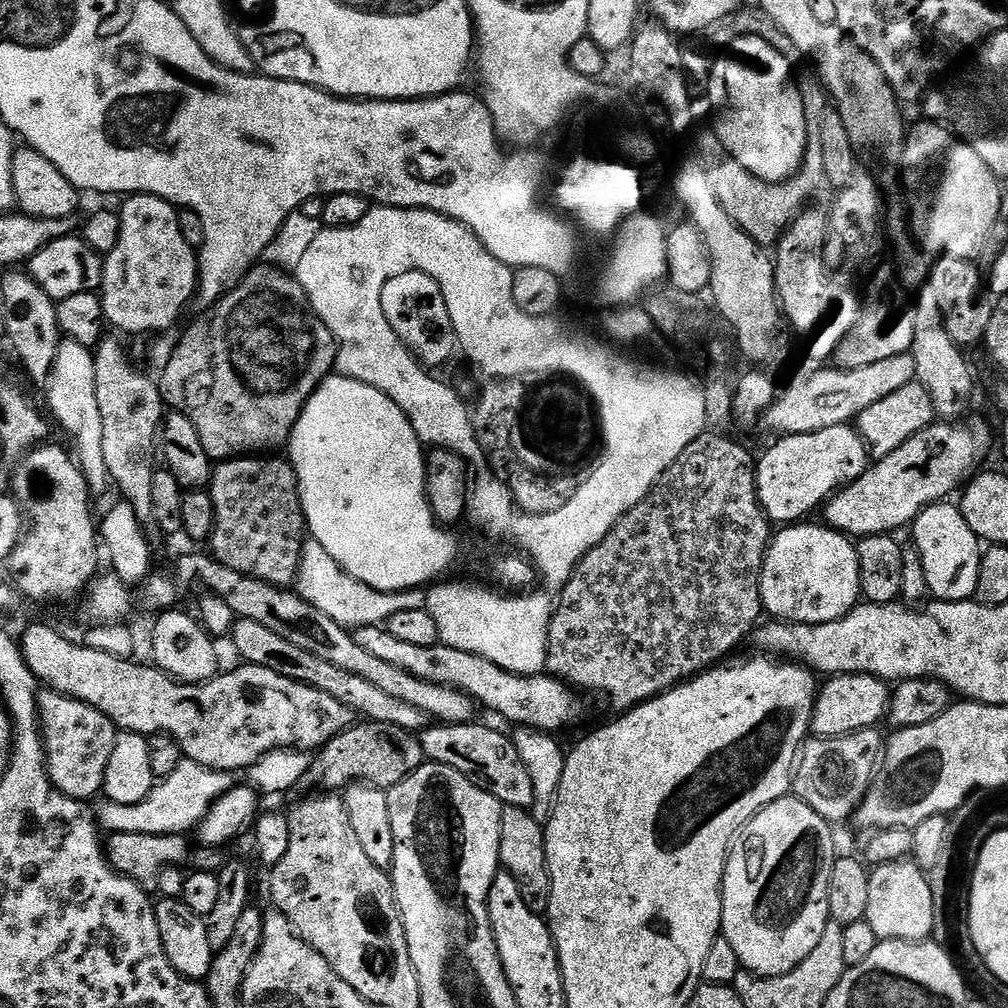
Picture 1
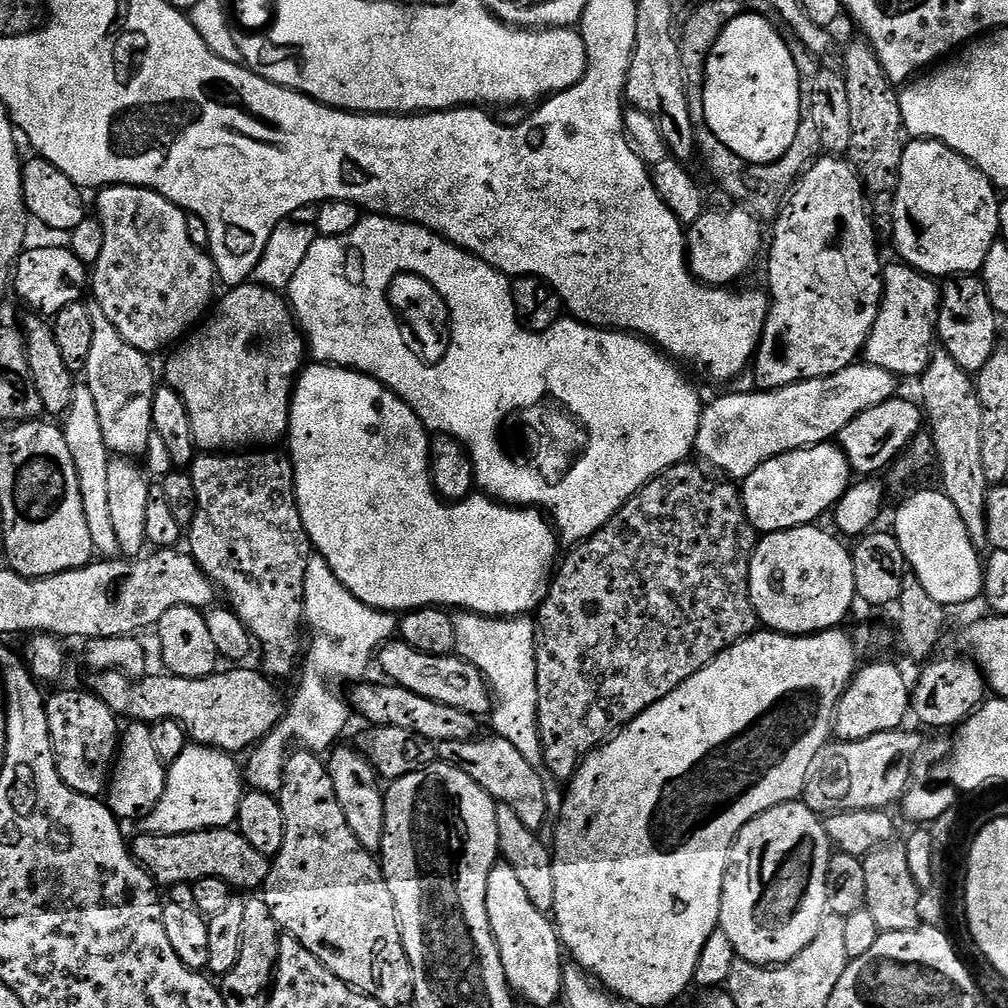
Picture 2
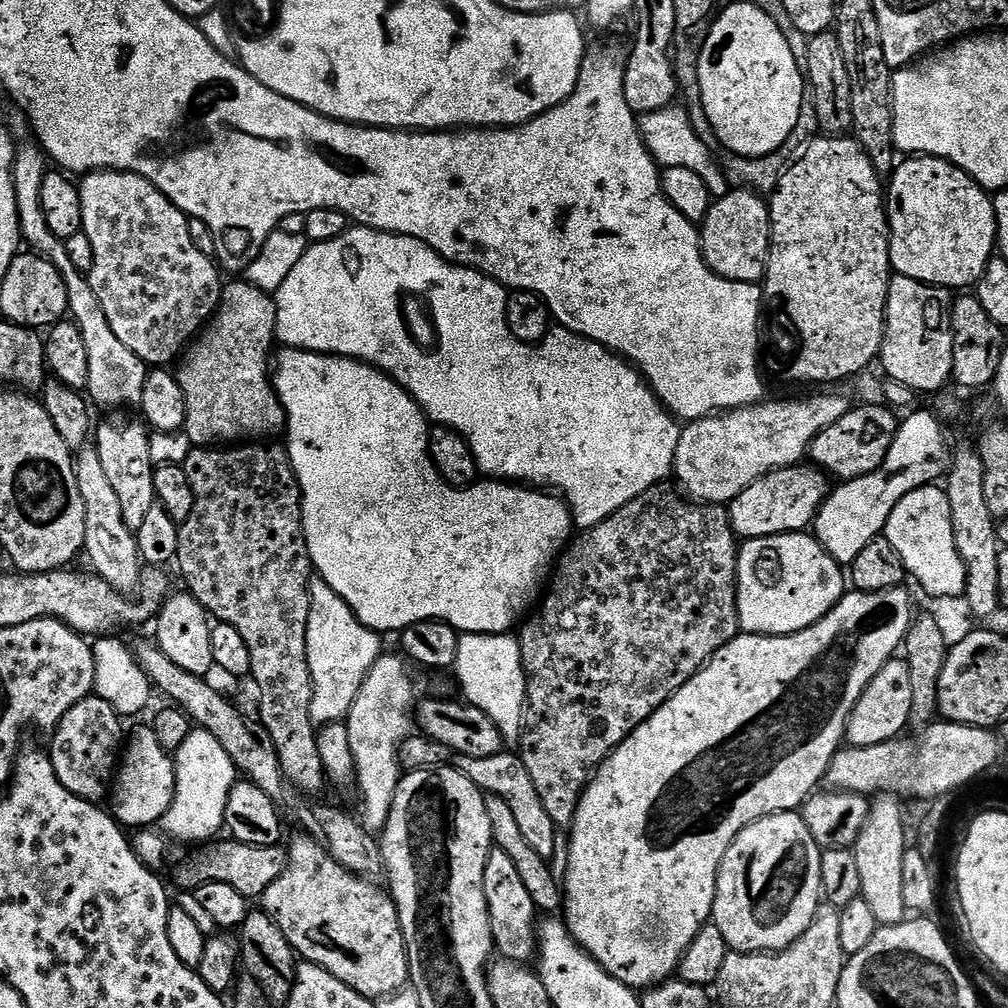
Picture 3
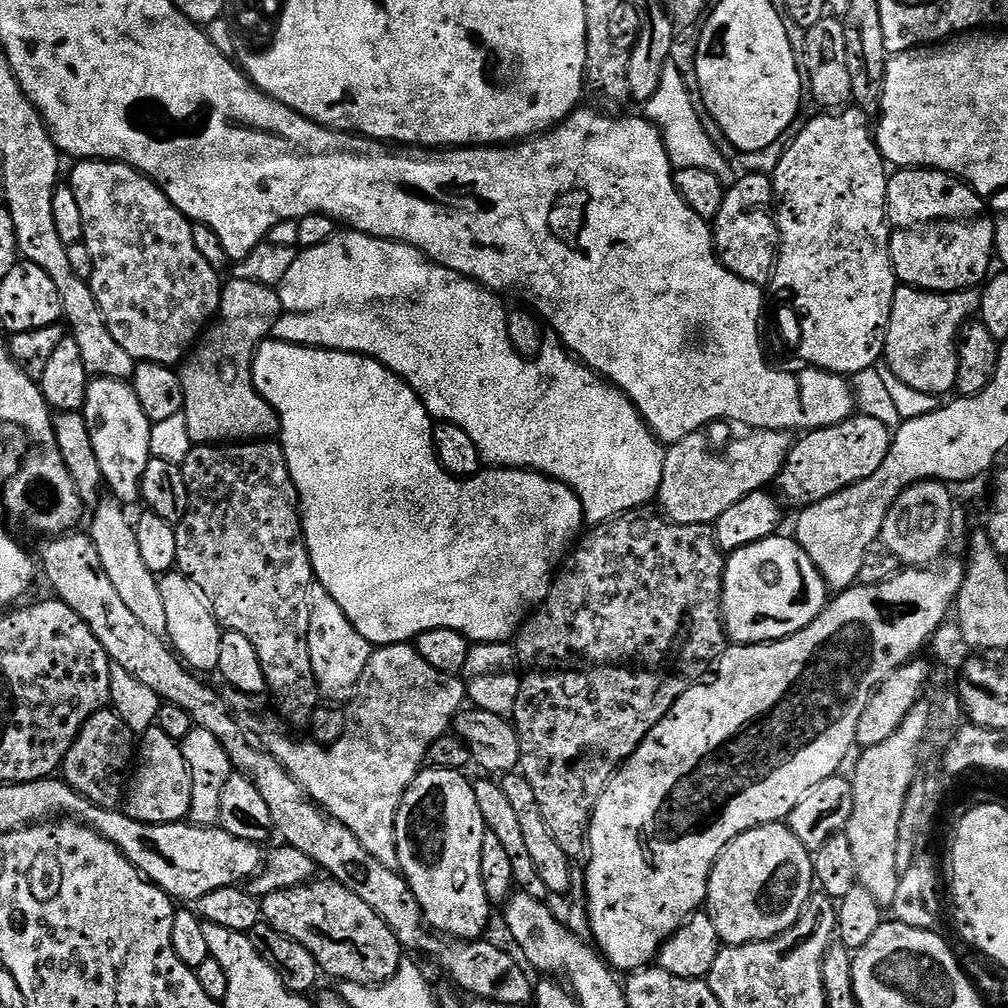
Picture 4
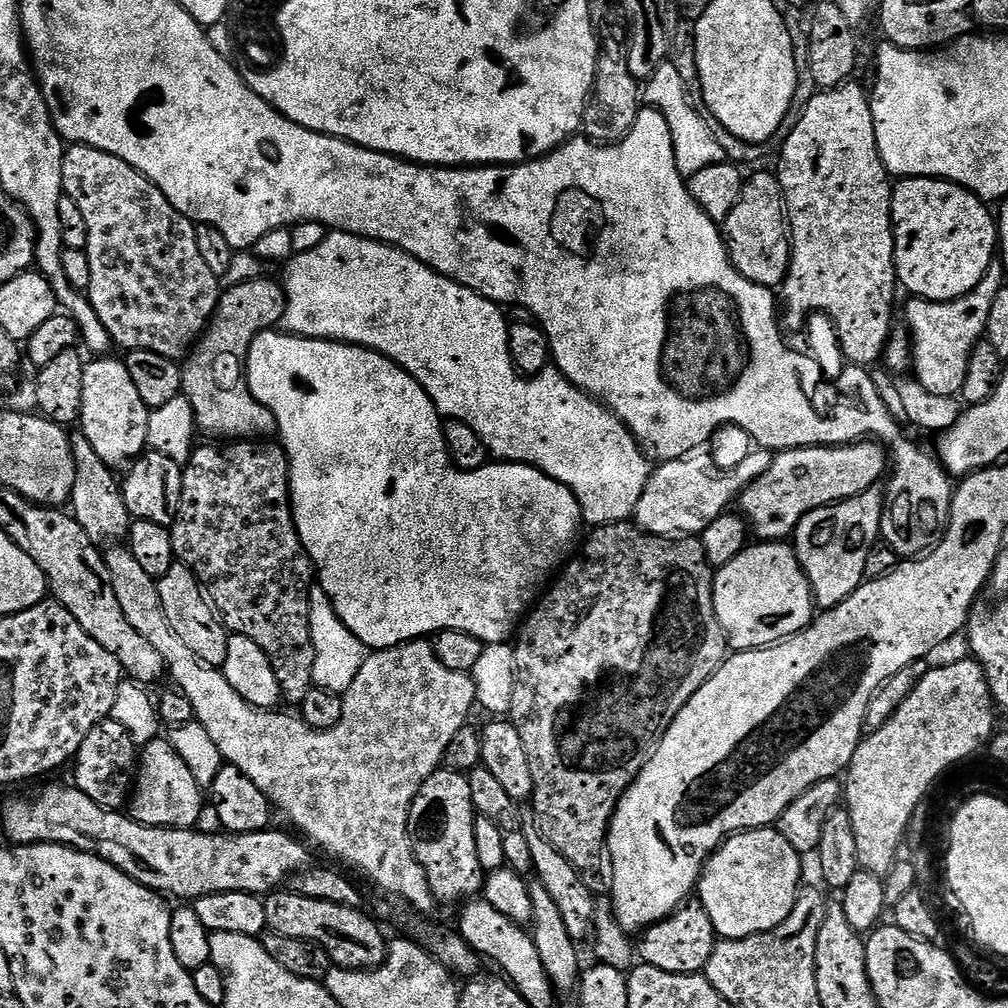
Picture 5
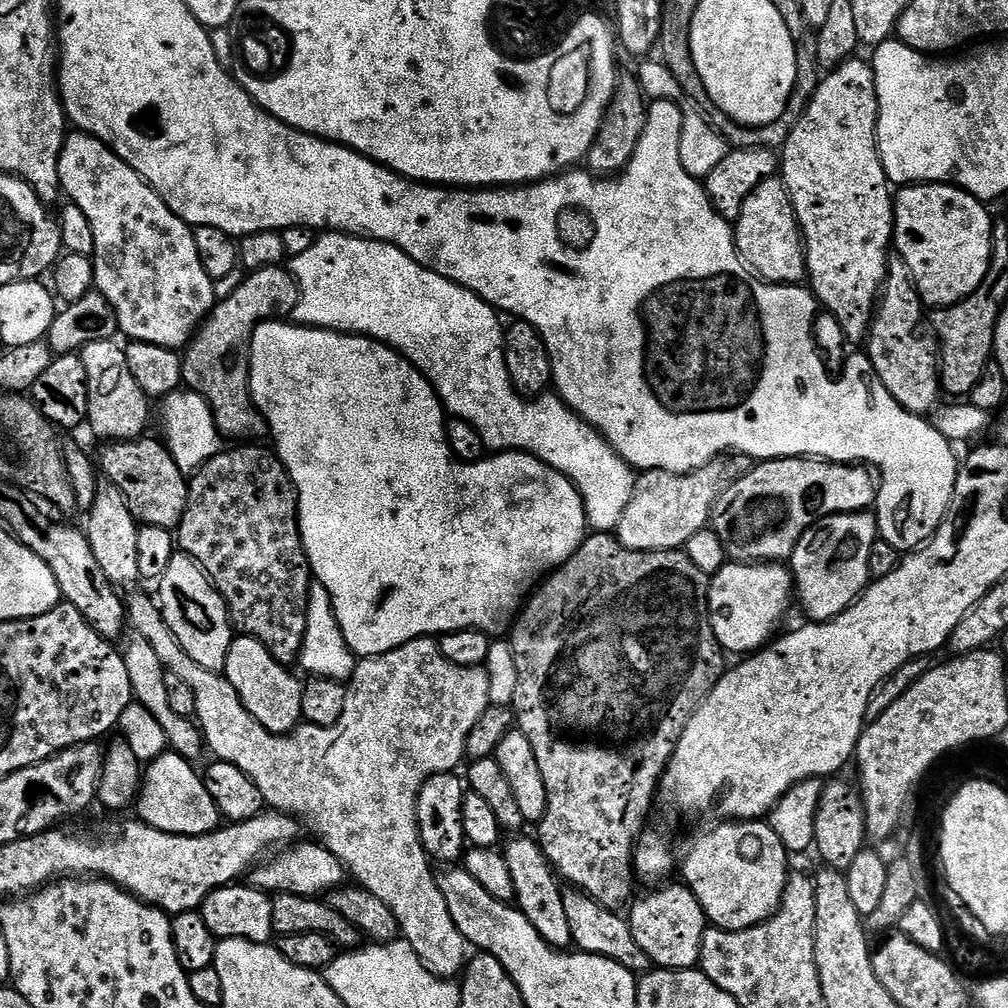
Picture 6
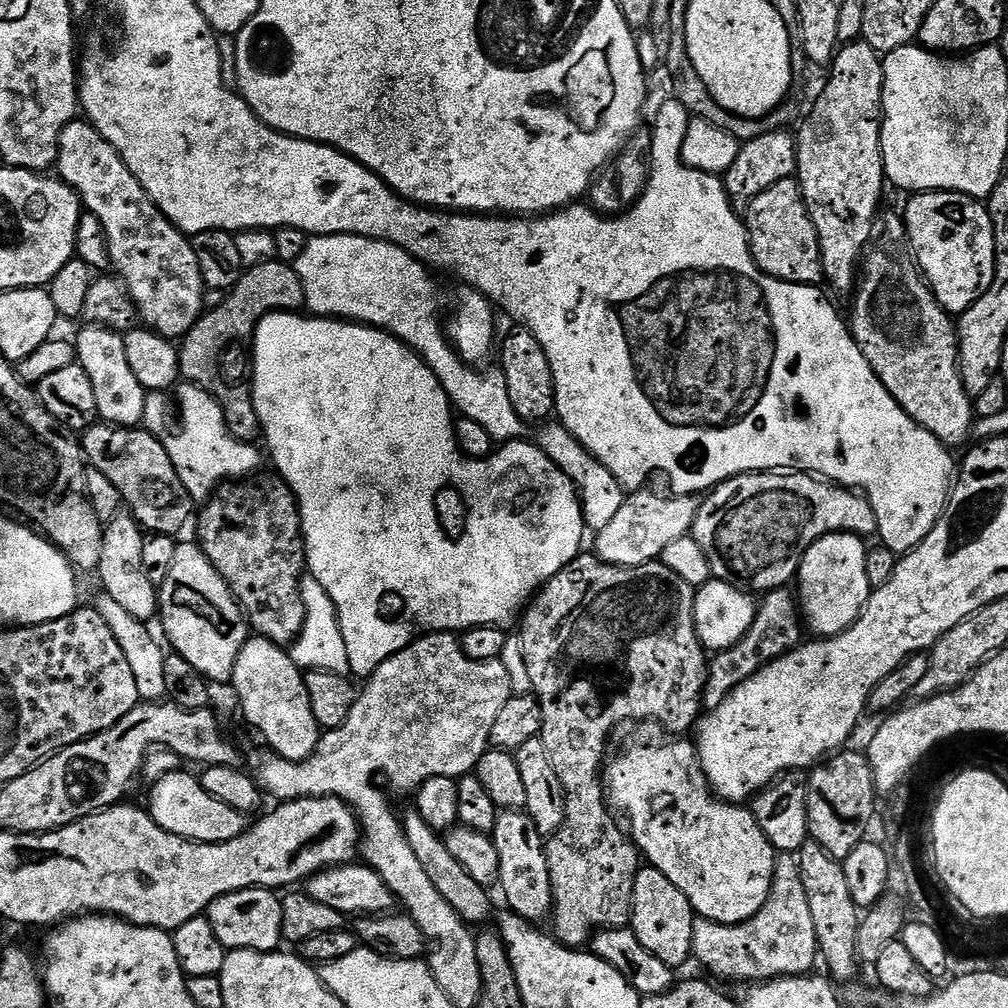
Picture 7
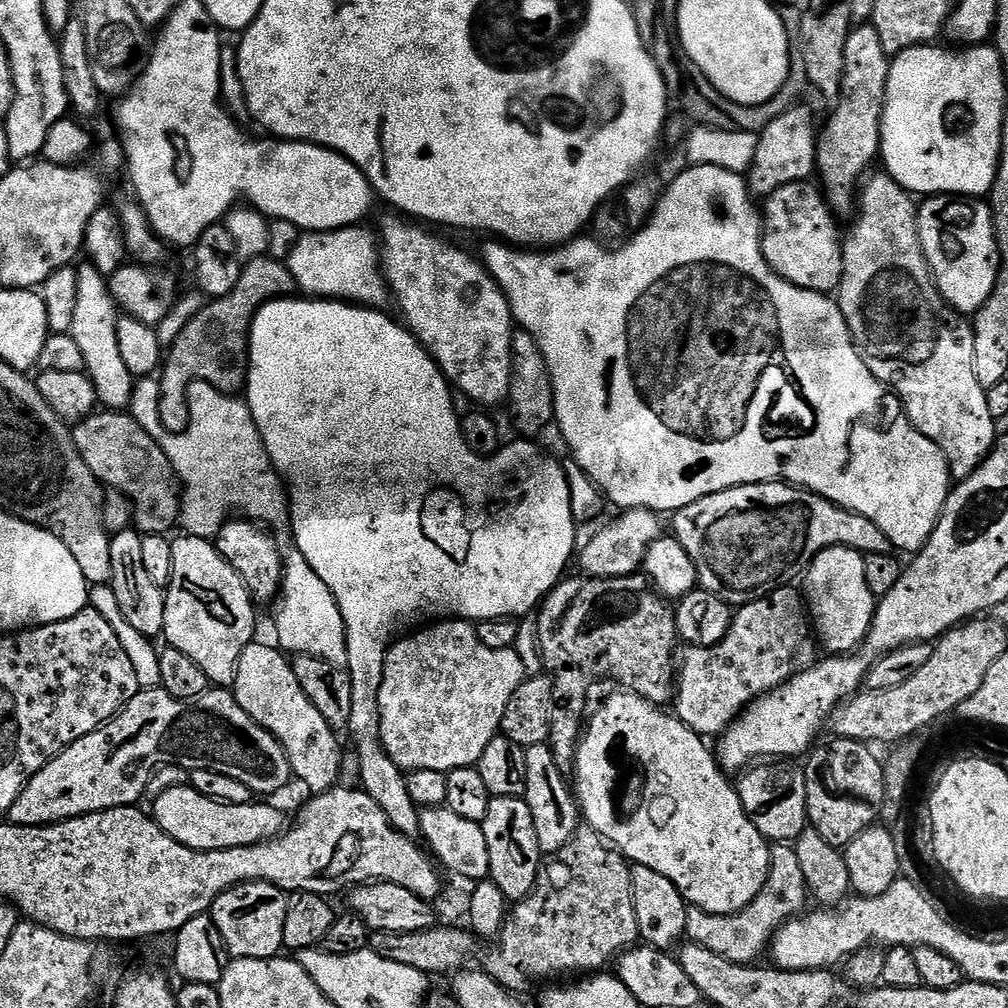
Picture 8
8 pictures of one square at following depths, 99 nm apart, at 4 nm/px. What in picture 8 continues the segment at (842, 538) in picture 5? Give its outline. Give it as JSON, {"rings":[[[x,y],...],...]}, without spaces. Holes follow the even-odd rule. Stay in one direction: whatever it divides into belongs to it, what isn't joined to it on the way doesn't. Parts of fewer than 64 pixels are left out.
{"rings":[[[852,548],[822,550],[803,577],[802,591],[819,647],[828,654],[857,651],[870,630],[878,603],[870,594],[870,586],[866,586],[864,556]]]}

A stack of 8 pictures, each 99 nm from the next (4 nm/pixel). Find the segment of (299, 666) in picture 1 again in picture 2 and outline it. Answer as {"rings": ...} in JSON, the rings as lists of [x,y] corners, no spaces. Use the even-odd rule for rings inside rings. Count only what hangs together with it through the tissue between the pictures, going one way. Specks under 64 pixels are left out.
{"rings":[[[360,682],[350,695],[350,707],[357,717],[369,720],[369,725],[398,726],[398,730],[410,730],[410,734],[418,734],[439,746],[446,742],[466,742],[475,740],[481,735],[481,721],[475,716],[466,714],[466,710],[454,710],[454,706],[442,706],[442,702],[430,702],[430,698],[422,698],[422,694],[414,694],[414,690],[406,690],[391,682],[384,684],[368,684]]]}

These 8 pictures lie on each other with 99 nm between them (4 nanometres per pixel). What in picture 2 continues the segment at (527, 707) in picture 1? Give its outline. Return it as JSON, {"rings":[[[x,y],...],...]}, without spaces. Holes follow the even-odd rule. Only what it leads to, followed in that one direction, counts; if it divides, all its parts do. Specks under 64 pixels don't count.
{"rings":[[[393,638],[379,649],[378,664],[379,660],[381,670],[388,675],[385,677],[391,683],[406,690],[414,690],[414,694],[422,694],[422,698],[430,698],[430,702],[442,702],[442,706],[466,710],[466,714],[477,718],[487,717],[493,711],[494,696],[488,681],[473,664],[460,656],[422,654],[422,650],[414,650],[414,646],[410,646],[406,641]]]}

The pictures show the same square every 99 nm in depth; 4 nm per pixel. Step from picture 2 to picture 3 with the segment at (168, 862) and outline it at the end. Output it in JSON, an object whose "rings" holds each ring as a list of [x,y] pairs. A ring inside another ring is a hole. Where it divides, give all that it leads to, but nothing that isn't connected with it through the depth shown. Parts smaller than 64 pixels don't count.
{"rings":[[[224,838],[190,852],[192,853],[176,868],[177,889],[195,890],[210,882],[226,882],[226,886],[234,886],[234,890],[238,890],[238,894],[242,894],[250,902],[255,901],[255,896],[256,899],[263,897],[270,882],[274,882],[274,878],[278,878],[288,865],[287,851],[280,844],[250,846],[231,838]]]}

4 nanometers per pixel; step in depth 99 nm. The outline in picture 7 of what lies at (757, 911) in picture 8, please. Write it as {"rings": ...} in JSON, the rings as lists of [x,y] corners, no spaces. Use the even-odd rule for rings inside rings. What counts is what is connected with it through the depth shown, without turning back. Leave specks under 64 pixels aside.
{"rings":[[[782,852],[777,855],[776,869],[774,870],[774,878],[770,886],[770,894],[766,898],[766,902],[762,906],[762,910],[758,910],[758,914],[754,914],[754,918],[750,918],[741,924],[719,924],[713,920],[697,919],[694,922],[694,942],[692,943],[692,954],[695,963],[700,963],[708,972],[713,972],[717,976],[715,979],[720,980],[740,980],[736,982],[759,982],[761,980],[773,980],[779,976],[803,976],[811,973],[812,968],[818,964],[818,945],[816,942],[816,931],[814,930],[814,917],[810,914],[810,898],[806,898],[806,889],[802,887],[802,870],[800,869],[800,861],[791,852]]]}

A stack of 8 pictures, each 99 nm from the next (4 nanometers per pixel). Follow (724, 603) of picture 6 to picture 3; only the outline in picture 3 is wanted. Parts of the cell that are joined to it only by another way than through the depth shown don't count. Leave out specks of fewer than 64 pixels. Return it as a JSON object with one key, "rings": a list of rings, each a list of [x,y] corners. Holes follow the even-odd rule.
{"rings":[[[807,531],[745,540],[739,545],[736,597],[738,618],[745,633],[789,636],[801,632],[819,622],[845,595],[845,569]]]}

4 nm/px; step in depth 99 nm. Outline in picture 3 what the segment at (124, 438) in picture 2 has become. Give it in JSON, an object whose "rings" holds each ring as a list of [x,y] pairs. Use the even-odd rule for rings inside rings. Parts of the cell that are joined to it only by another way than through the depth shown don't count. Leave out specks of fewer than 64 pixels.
{"rings":[[[29,138],[15,145],[12,157],[12,181],[18,198],[18,218],[20,219],[20,234],[25,245],[28,244],[33,253],[47,256],[62,274],[66,282],[68,295],[68,311],[71,319],[82,330],[82,339],[86,342],[86,350],[90,350],[90,382],[86,392],[93,405],[101,404],[112,410],[128,410],[131,406],[139,406],[142,402],[142,386],[146,386],[146,378],[150,371],[134,350],[123,344],[114,330],[110,330],[110,322],[106,322],[106,314],[102,314],[102,302],[98,302],[98,294],[90,286],[87,275],[70,262],[70,254],[66,254],[64,241],[57,238],[54,230],[50,230],[46,222],[46,214],[42,214],[42,178],[50,170],[50,161],[43,148],[35,139]]]}

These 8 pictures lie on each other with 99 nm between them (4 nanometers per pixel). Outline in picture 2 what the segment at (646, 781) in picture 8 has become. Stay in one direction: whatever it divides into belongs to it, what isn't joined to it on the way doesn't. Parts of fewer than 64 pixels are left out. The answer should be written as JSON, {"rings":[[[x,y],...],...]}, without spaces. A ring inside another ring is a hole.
{"rings":[[[793,802],[791,804],[779,804],[770,810],[763,812],[758,818],[754,818],[748,825],[736,836],[736,843],[732,845],[732,852],[728,855],[728,873],[724,879],[724,889],[722,890],[722,906],[720,907],[720,927],[719,931],[730,938],[734,946],[737,957],[751,964],[761,966],[775,966],[790,962],[814,938],[818,935],[818,926],[822,926],[824,917],[828,912],[828,903],[826,902],[826,870],[830,866],[830,858],[834,855],[834,845],[829,840],[824,829],[824,820],[815,812],[811,812],[803,802]]]}

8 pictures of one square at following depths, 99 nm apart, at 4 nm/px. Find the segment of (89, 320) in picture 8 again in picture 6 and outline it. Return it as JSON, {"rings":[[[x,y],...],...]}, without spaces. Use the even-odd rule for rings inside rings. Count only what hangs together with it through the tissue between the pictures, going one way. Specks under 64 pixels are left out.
{"rings":[[[115,339],[90,342],[78,353],[86,366],[88,379],[86,424],[104,442],[141,439],[145,435],[144,427],[148,424],[150,397],[142,390],[142,386],[138,386],[138,382],[134,382],[134,374],[130,370],[130,362],[126,362],[124,348],[116,343]]]}

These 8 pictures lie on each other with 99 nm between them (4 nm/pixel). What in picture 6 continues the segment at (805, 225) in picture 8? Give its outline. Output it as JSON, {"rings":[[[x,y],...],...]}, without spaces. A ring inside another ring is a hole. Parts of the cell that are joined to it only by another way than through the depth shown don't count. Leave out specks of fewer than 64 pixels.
{"rings":[[[773,178],[754,186],[742,206],[742,214],[734,221],[734,235],[741,260],[759,279],[770,284],[796,286],[807,277],[804,235],[783,179]]]}

